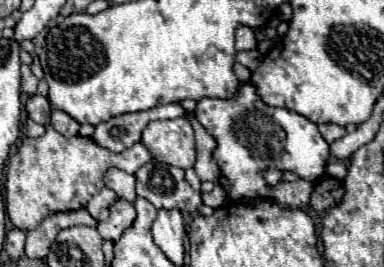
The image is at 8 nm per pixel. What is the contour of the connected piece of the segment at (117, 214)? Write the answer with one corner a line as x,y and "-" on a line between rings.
117,200
109,210
111,210
109,220
107,220
107,222
99,222
97,230
99,230
99,234
101,234
105,240
119,240
119,236
121,236
127,228
131,228
131,224
135,222
137,212
135,212
135,208
133,208
129,202
125,202
125,200

